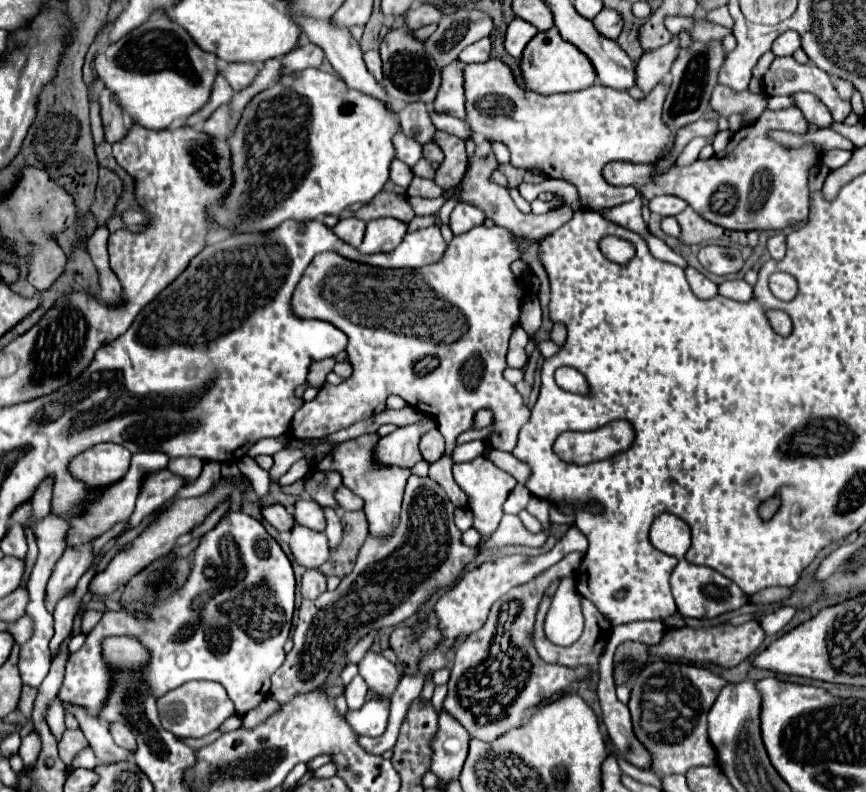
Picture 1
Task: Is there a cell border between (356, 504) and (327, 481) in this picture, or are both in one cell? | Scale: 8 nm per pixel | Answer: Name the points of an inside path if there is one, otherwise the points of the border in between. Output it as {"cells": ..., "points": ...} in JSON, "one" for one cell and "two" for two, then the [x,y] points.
{"cells":"two","points":[[340,511],[337,500],[334,500],[334,492],[337,491],[337,489],[341,485],[343,485]]}

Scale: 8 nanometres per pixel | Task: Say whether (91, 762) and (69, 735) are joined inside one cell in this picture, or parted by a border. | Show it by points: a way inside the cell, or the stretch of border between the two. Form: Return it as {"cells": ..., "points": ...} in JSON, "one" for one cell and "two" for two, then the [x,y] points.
{"cells":"two","points":[[73,769],[74,758],[82,750],[85,750],[89,747]]}

